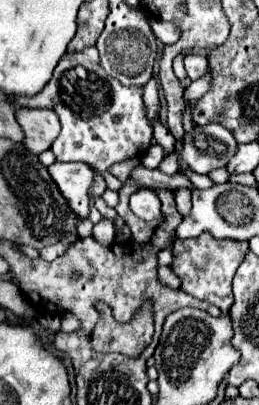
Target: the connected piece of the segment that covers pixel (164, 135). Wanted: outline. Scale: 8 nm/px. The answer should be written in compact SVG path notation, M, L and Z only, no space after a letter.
M160 116L154 120L154 138L156 138L156 142L166 150L166 154L168 154L168 152L174 148L174 144L176 144L174 136L172 136L170 130L162 124Z

